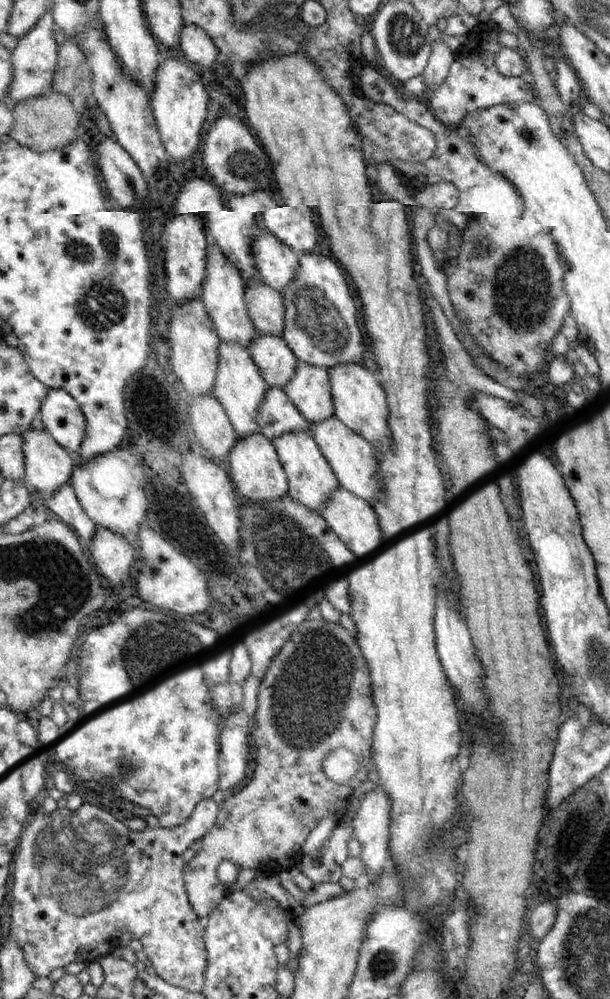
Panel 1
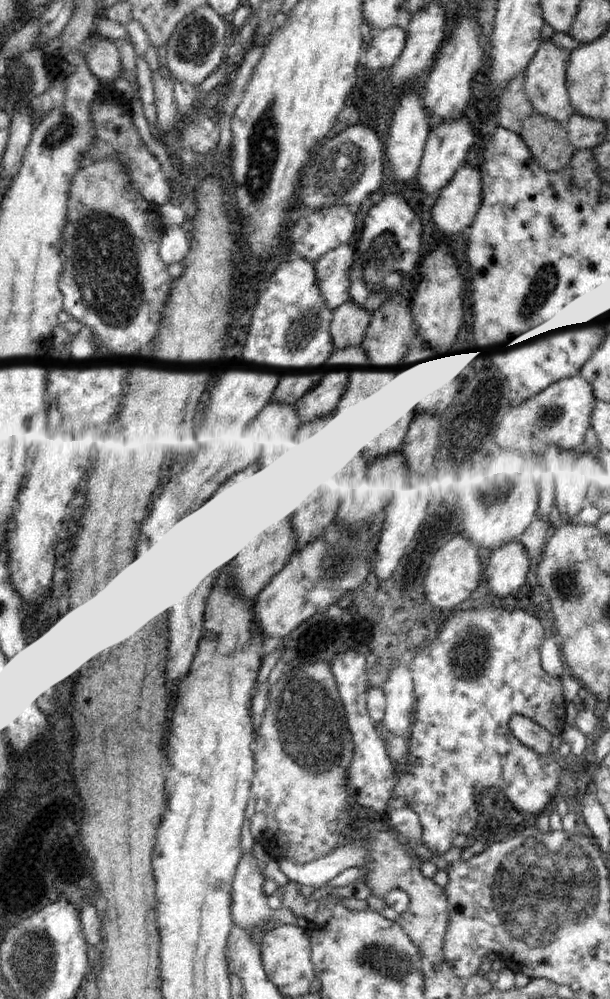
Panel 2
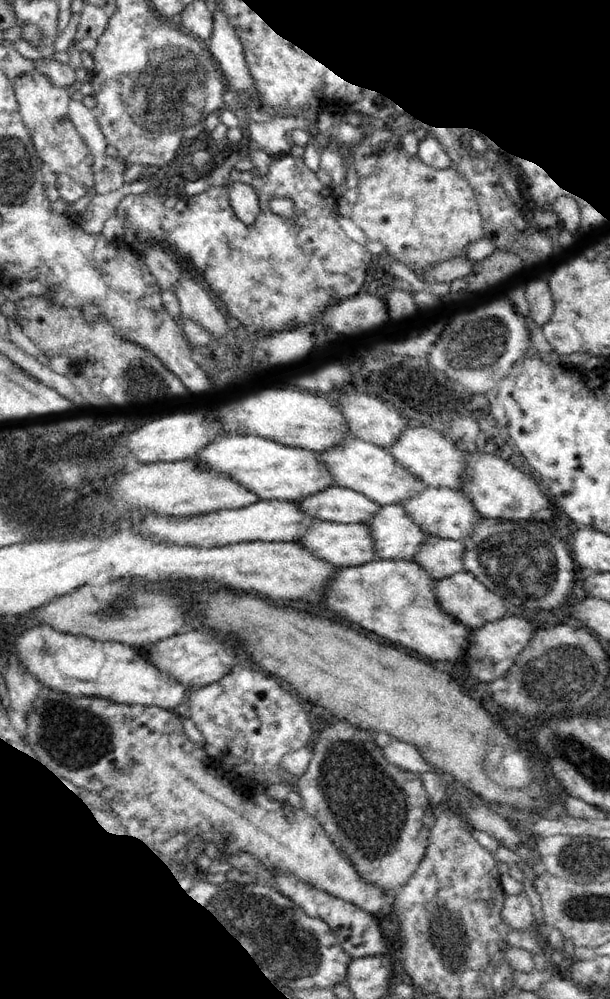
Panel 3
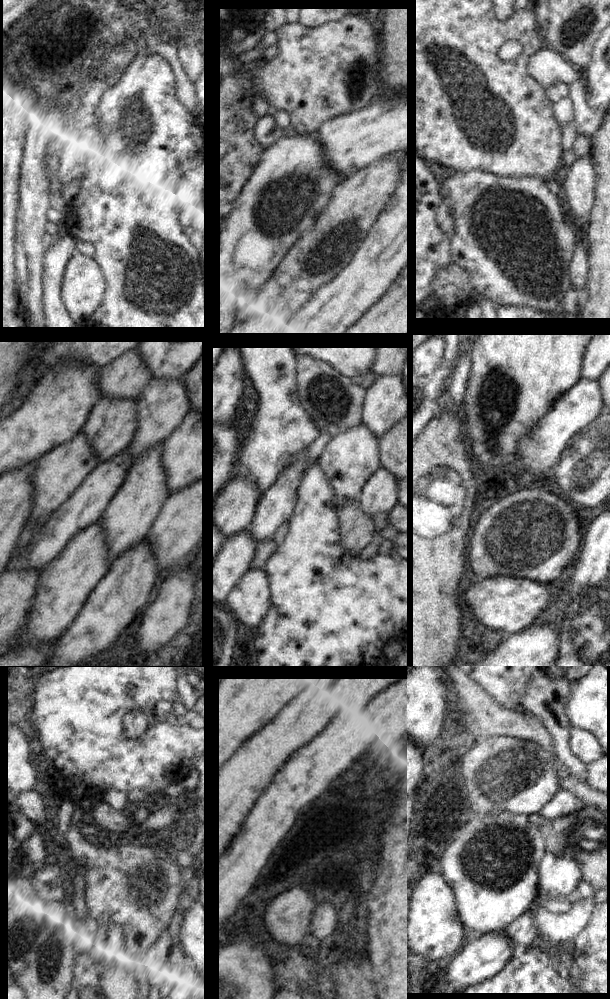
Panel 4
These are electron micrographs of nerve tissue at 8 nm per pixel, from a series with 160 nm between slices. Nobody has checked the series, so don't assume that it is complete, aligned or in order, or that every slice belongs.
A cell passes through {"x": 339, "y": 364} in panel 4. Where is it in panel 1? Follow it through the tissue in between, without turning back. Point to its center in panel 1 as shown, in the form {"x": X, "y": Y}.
{"x": 30, "y": 1}

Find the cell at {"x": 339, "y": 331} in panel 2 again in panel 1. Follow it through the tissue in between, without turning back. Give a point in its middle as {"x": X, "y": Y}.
{"x": 265, "y": 304}

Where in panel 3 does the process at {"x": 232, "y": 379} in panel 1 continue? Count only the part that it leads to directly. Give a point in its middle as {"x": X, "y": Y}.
{"x": 372, "y": 471}

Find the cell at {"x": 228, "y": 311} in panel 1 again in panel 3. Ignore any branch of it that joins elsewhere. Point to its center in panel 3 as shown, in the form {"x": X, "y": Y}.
{"x": 448, "y": 513}

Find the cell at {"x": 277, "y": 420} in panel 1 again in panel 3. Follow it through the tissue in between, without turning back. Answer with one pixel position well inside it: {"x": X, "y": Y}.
{"x": 338, "y": 504}

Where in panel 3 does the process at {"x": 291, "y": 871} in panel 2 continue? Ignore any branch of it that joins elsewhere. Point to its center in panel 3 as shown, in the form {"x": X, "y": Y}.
{"x": 100, "y": 207}

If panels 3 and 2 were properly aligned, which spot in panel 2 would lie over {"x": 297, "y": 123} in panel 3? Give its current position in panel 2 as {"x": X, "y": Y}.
{"x": 603, "y": 766}

